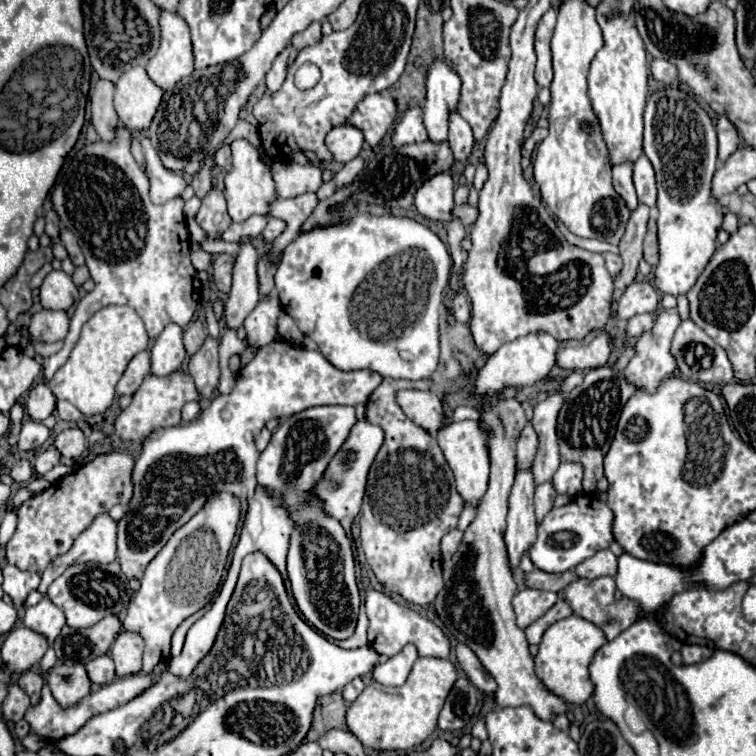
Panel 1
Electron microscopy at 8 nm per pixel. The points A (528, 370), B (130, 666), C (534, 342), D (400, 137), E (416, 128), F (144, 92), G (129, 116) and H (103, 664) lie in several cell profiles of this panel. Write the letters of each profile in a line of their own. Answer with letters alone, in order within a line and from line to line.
A C
B
D E
F G
H

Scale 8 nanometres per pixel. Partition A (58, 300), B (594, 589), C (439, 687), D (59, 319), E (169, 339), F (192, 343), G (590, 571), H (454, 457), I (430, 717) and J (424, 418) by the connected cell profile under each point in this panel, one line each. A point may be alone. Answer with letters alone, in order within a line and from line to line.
A
B
C I
D
E
F
G
H
J

